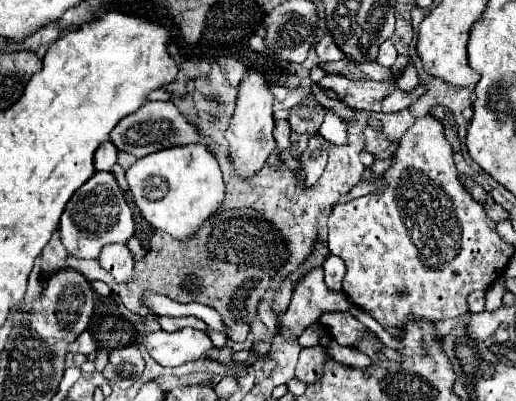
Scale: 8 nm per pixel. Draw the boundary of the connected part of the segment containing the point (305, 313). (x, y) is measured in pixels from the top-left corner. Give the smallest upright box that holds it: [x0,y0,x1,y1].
[281,267,351,341]

